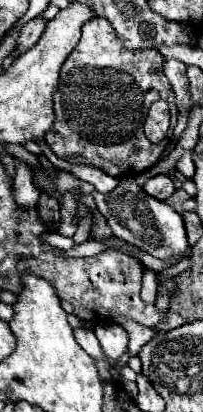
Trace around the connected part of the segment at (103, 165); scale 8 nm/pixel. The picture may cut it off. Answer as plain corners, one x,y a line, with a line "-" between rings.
94,17
86,23
82,27
80,43
60,69
60,83
54,91
56,121
44,135
44,141
54,155
60,159
82,157
86,165
116,179
136,177
154,167
162,157
168,139
154,145
144,135
142,123
148,105
154,99
164,99
170,103
170,111
174,111
176,119
176,103
172,99
174,89
162,73
162,63
164,57
156,49
126,49
106,17

